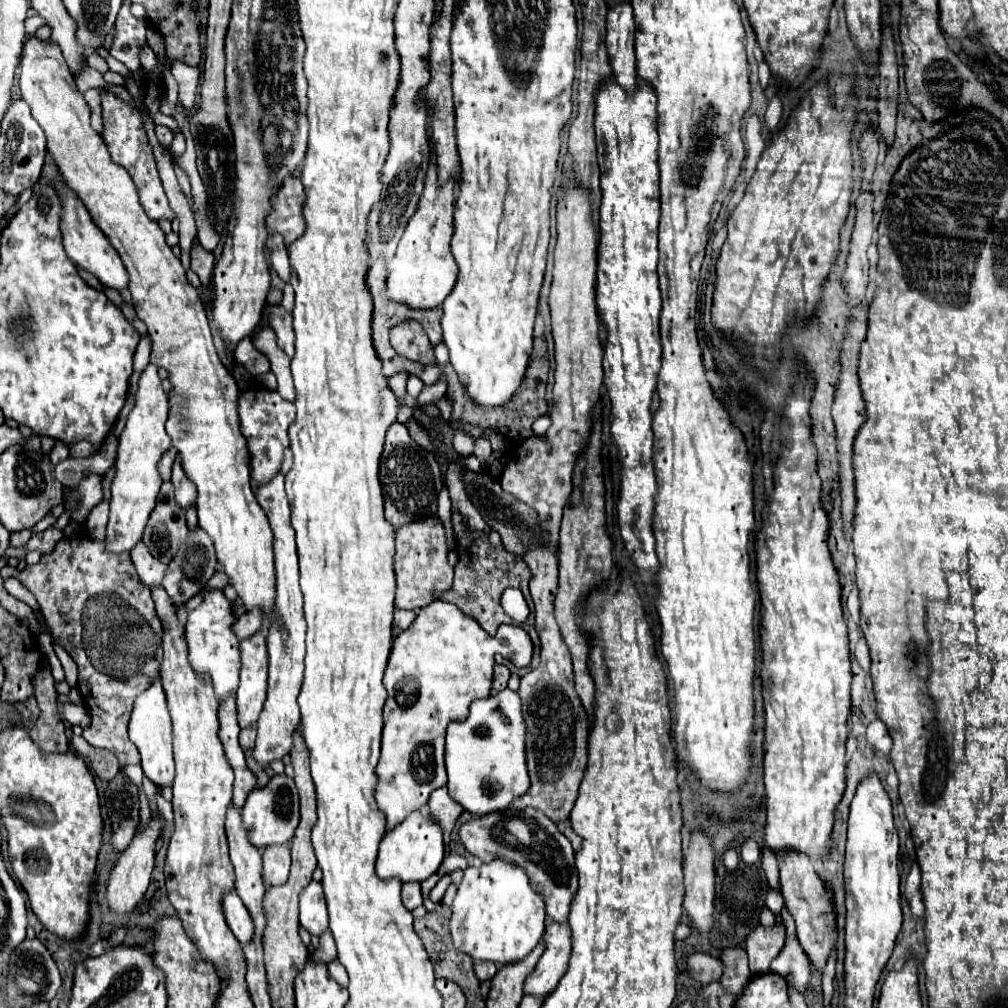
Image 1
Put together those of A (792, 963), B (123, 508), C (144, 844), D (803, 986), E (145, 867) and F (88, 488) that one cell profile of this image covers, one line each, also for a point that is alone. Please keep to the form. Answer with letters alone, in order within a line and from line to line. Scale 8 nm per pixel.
A D
B
C E
F

